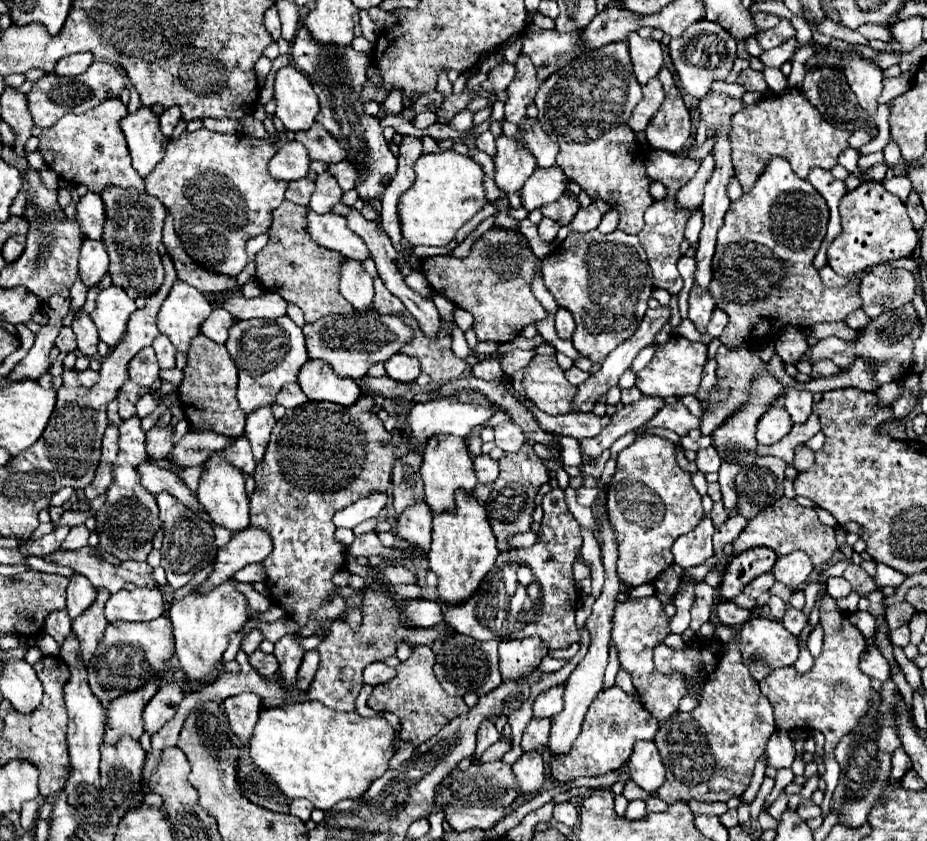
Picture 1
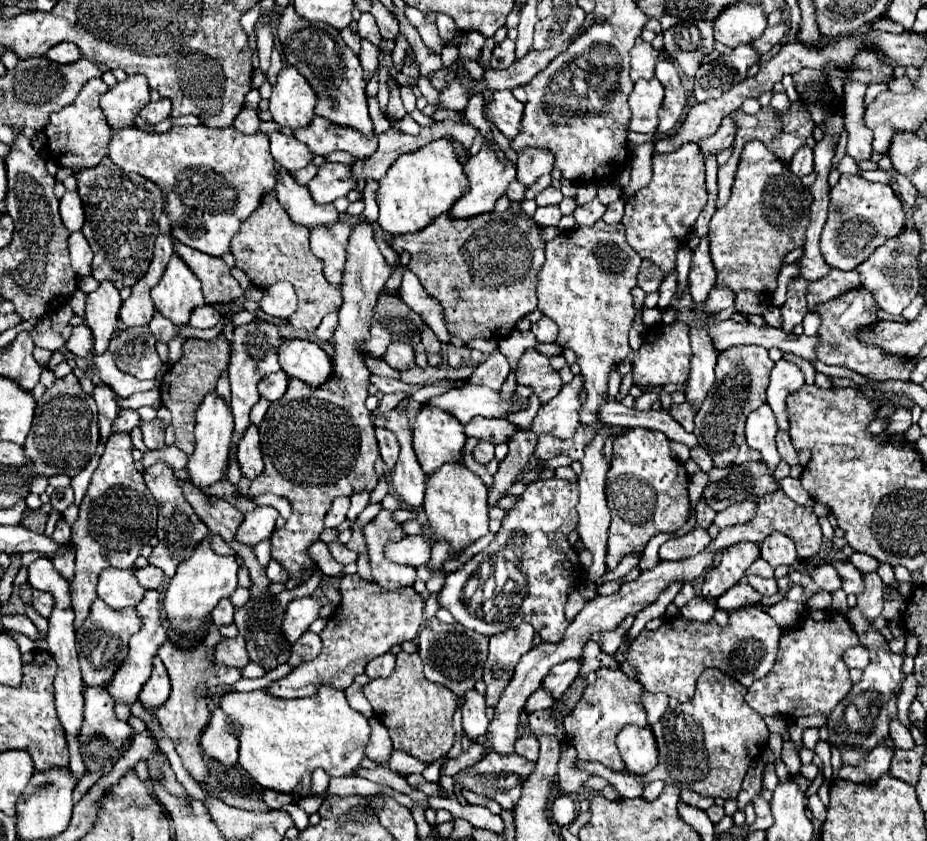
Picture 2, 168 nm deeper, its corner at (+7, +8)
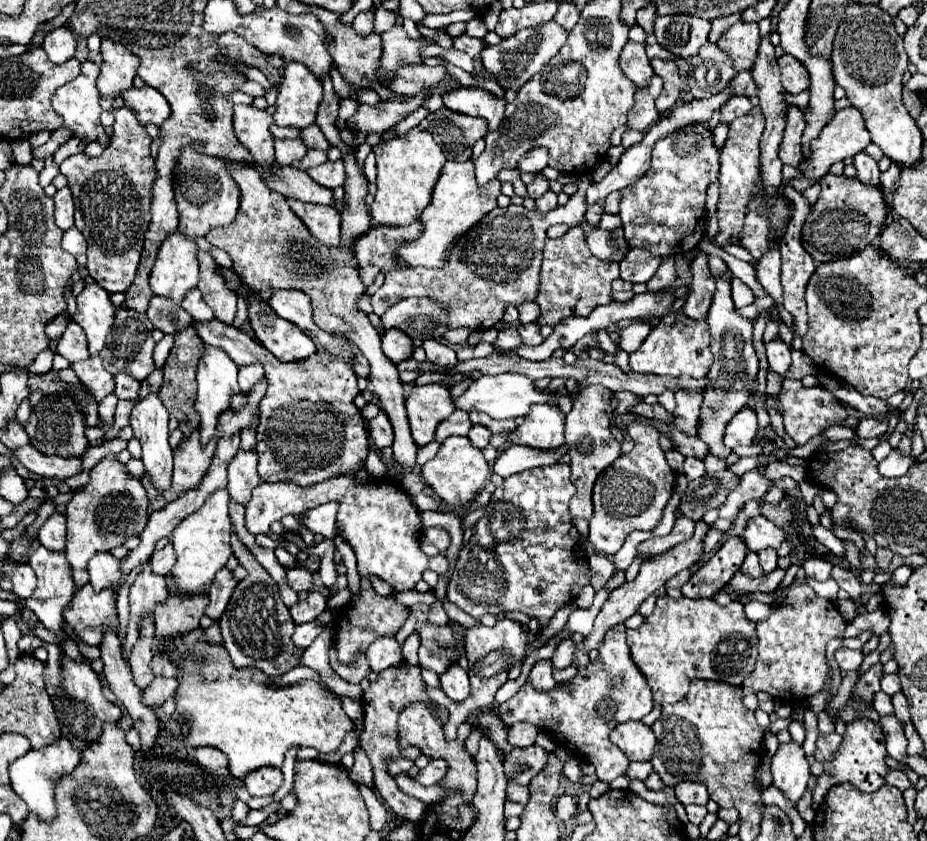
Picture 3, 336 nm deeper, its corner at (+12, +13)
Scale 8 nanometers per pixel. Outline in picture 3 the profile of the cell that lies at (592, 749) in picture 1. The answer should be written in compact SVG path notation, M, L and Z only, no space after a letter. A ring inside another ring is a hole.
M624 625L612 627L612 631L604 635L598 653L598 661L588 663L586 667L576 667L576 677L566 683L556 683L552 691L536 691L530 681L526 681L510 701L498 707L498 715L508 727L518 721L528 721L538 729L552 733L558 743L564 743L566 749L584 761L590 761L596 767L600 781L610 783L618 775L626 773L630 765L628 757L610 743L610 731L624 721L642 719L654 705L642 671L632 663Z

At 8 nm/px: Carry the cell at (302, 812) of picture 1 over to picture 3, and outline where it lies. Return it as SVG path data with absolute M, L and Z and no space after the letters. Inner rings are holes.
M260 767L260 771L250 771L242 783L252 797L266 797L276 793L282 783L282 773L278 767Z

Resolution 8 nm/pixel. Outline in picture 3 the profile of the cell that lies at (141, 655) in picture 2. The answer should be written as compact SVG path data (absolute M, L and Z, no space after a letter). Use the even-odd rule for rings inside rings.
M146 563L142 573L136 577L136 581L130 587L130 609L132 609L132 615L130 615L130 623L128 623L126 645L122 649L124 659L128 659L130 649L132 649L132 645L138 639L138 631L140 631L138 623L142 621L142 613L144 611L152 613L154 607L158 603L162 603L168 595L170 595L170 591L168 591L168 585L166 585L166 577L156 575L150 569L150 563Z

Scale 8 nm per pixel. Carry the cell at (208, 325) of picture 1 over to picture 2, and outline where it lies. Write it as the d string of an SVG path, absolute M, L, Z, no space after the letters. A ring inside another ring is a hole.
M205 304L205 306L193 310L189 324L193 328L215 328L219 322L221 322L221 314L213 306Z

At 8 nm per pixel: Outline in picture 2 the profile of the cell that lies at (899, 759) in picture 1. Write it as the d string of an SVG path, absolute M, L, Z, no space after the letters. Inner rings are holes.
M881 744L881 746L873 748L859 766L843 766L839 772L833 774L833 778L843 778L843 780L851 780L851 782L867 782L867 780L875 782L883 774L889 772L893 752L895 752L893 748Z

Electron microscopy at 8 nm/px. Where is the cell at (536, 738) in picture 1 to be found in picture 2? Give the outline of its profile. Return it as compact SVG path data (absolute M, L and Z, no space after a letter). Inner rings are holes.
M537 688L537 690L529 696L529 700L527 700L527 704L525 704L525 714L533 714L533 712L537 712L537 710L551 708L553 702L555 702L555 700L551 698L551 694L549 694L547 690Z

